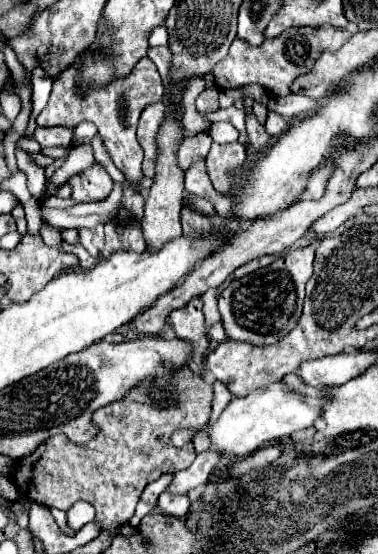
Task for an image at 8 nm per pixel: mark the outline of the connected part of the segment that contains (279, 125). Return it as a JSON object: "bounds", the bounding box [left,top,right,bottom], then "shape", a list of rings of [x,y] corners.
{"bounds":[264,113,288,139],"shape":[[[268,113],[268,119],[264,123],[264,129],[270,133],[272,139],[278,139],[282,133],[288,131],[288,123],[284,117],[276,115],[276,113]]]}

